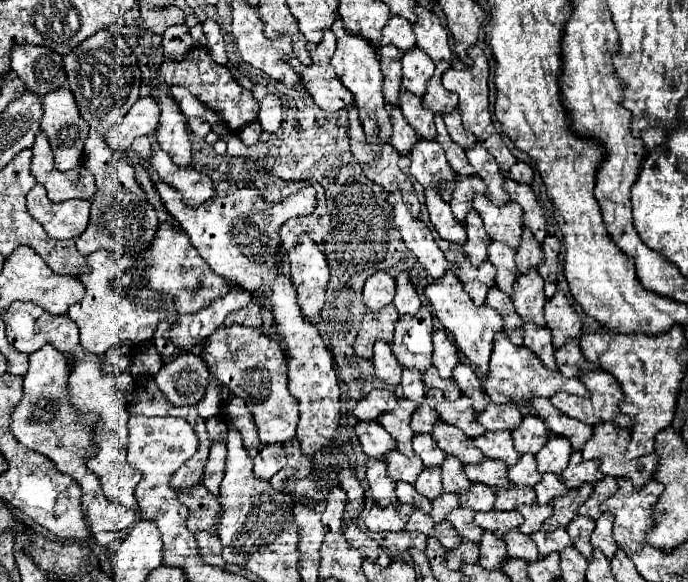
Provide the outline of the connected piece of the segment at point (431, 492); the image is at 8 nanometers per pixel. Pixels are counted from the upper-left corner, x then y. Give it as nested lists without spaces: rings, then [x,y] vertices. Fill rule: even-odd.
[[[434,467],[434,469],[422,469],[422,473],[418,475],[414,487],[416,487],[418,493],[422,493],[424,497],[428,497],[430,501],[432,501],[434,497],[438,497],[438,493],[442,493],[440,467]]]

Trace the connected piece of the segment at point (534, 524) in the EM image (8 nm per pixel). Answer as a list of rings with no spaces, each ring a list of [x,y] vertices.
[[[532,503],[532,505],[520,505],[518,511],[522,513],[524,517],[524,523],[518,527],[522,533],[530,535],[534,531],[538,531],[542,527],[542,523],[552,515],[552,505],[538,505],[538,503]]]

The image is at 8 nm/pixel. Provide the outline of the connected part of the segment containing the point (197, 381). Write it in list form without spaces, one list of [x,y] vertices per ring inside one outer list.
[[[182,353],[166,363],[154,375],[154,381],[172,405],[194,405],[202,399],[208,377],[210,371],[200,355]]]

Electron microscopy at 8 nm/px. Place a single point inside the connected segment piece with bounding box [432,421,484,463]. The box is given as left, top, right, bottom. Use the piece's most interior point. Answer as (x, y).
(448, 438)

